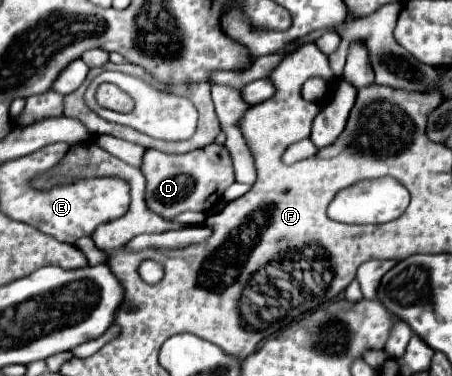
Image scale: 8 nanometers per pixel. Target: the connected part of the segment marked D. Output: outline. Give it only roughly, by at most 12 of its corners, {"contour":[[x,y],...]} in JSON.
{"contour":[[217,143],[147,149],[147,205],[163,219],[211,211],[235,183]]}

